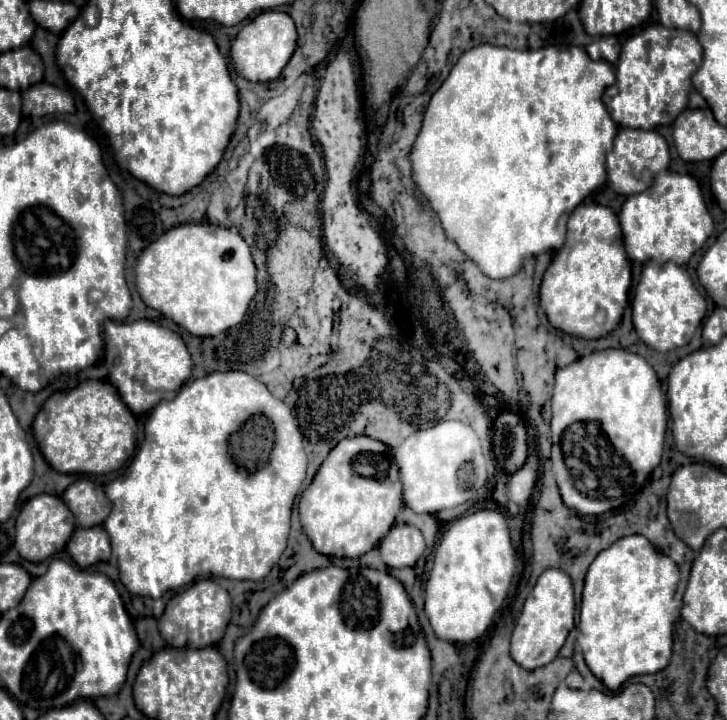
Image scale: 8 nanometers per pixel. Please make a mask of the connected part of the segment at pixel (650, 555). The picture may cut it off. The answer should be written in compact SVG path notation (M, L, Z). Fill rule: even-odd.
M624 536L608 550L600 552L590 564L580 604L578 644L592 674L606 684L606 688L620 688L630 676L654 674L668 666L672 656L673 624L680 616L683 596L677 597L680 574L678 566L664 554L660 554L644 536Z

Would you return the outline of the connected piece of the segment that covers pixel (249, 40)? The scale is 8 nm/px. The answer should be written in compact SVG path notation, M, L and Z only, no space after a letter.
M266 10L258 14L254 20L250 20L236 36L230 48L230 56L234 62L234 68L240 76L244 76L250 82L268 82L276 80L284 66L288 64L292 52L296 48L296 28L294 20L286 12L278 10Z

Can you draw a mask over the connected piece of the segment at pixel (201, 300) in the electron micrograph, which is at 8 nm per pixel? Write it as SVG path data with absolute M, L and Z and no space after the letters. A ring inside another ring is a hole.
M188 222L170 228L146 246L136 262L136 288L142 300L194 336L218 336L242 322L254 298L256 264L236 228Z

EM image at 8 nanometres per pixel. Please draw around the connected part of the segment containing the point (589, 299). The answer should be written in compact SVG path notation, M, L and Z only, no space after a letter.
M582 202L568 220L564 246L554 254L540 286L540 306L554 328L580 338L600 338L614 330L628 304L630 260L624 252L618 216L612 208Z

